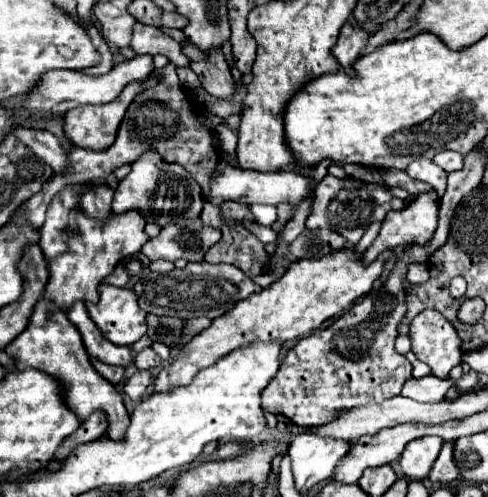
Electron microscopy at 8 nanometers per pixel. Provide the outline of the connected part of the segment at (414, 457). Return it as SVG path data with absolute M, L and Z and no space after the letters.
M418 438L408 444L408 450L402 454L402 470L408 480L424 480L428 476L442 442L442 438Z

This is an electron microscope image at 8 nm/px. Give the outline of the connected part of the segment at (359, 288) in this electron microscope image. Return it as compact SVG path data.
M354 248L334 250L322 258L302 258L290 264L286 274L264 288L260 294L250 294L246 300L238 302L230 312L212 320L210 328L200 332L192 342L188 342L176 358L164 366L156 380L154 390L170 390L172 386L186 386L192 382L198 370L212 366L218 358L226 356L230 350L236 350L240 344L250 344L258 340L294 340L312 334L328 318L342 316L348 306L364 298L372 284L380 278L384 264L394 256L394 252L380 254L370 264L362 262L362 256Z

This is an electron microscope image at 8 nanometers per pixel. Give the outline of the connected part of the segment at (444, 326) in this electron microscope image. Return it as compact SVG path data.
M424 310L420 316L416 316L410 322L410 340L416 358L426 362L432 368L432 374L438 378L448 378L448 372L462 362L460 338L452 328L452 324L438 310Z

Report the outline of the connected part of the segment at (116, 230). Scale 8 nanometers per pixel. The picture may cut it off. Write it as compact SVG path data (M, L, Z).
M70 186L64 188L58 196L56 202L52 202L52 206L48 208L46 214L46 222L42 226L42 238L40 238L40 248L48 266L48 284L44 290L42 298L62 298L60 308L62 310L70 310L76 302L98 302L100 294L98 294L98 284L112 274L114 266L126 258L136 254L144 242L148 240L146 232L144 232L144 218L136 212L128 212L122 216L112 216L112 222L104 222L104 226L100 226L98 222L92 222L92 218L86 218L84 214L78 218L78 230L80 234L68 234L68 230L64 230L64 226L68 224L68 210L72 206L76 206L74 202L78 202L80 196L80 186Z

